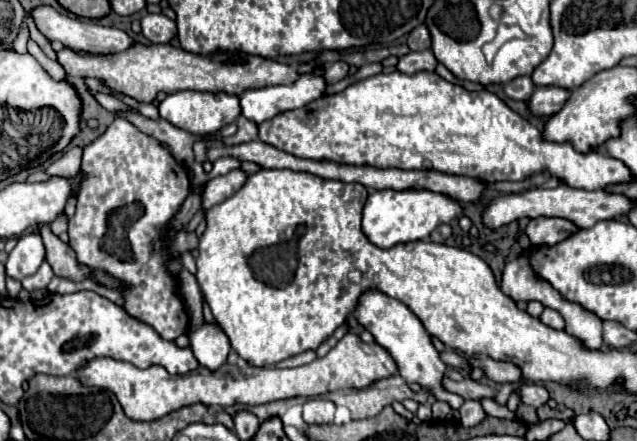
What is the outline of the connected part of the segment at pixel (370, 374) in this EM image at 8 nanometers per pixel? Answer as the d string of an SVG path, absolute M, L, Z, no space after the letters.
M345 334L337 346L323 358L315 358L311 364L303 364L299 368L255 368L255 366L231 366L223 364L219 370L210 371L200 366L185 376L173 376L163 366L151 366L147 370L135 368L133 364L113 360L113 358L95 358L89 360L83 368L75 372L77 380L87 386L97 386L113 392L123 406L123 412L137 422L159 420L183 406L191 404L217 404L217 406L257 406L293 396L321 396L327 392L335 392L347 386L367 388L371 382L397 374L397 366L387 350L383 350L377 342L365 344L357 334Z

